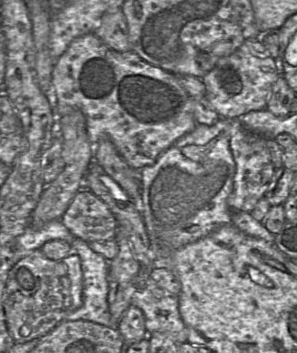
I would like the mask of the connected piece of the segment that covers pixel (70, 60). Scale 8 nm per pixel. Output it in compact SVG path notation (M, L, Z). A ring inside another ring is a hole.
M94 33L73 40L55 60L52 85L57 119L74 109L81 110L86 118L89 141L96 145L101 139L108 138L123 160L134 170L154 164L167 148L197 125L192 113L192 98L179 83L177 76L147 63L132 50L117 52L111 49Z

